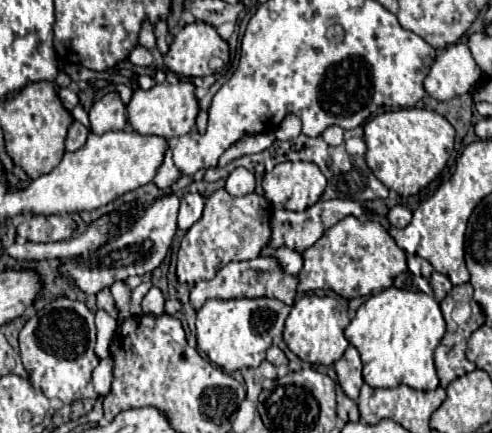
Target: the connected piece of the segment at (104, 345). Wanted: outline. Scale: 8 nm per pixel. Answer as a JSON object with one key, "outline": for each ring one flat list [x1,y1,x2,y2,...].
{"outline":[[99,309,95,313,95,325,97,325,97,343,95,343,97,359,107,359,109,345,111,345,111,339,115,335,115,329,117,329,117,321,111,315,107,315,103,309]]}

